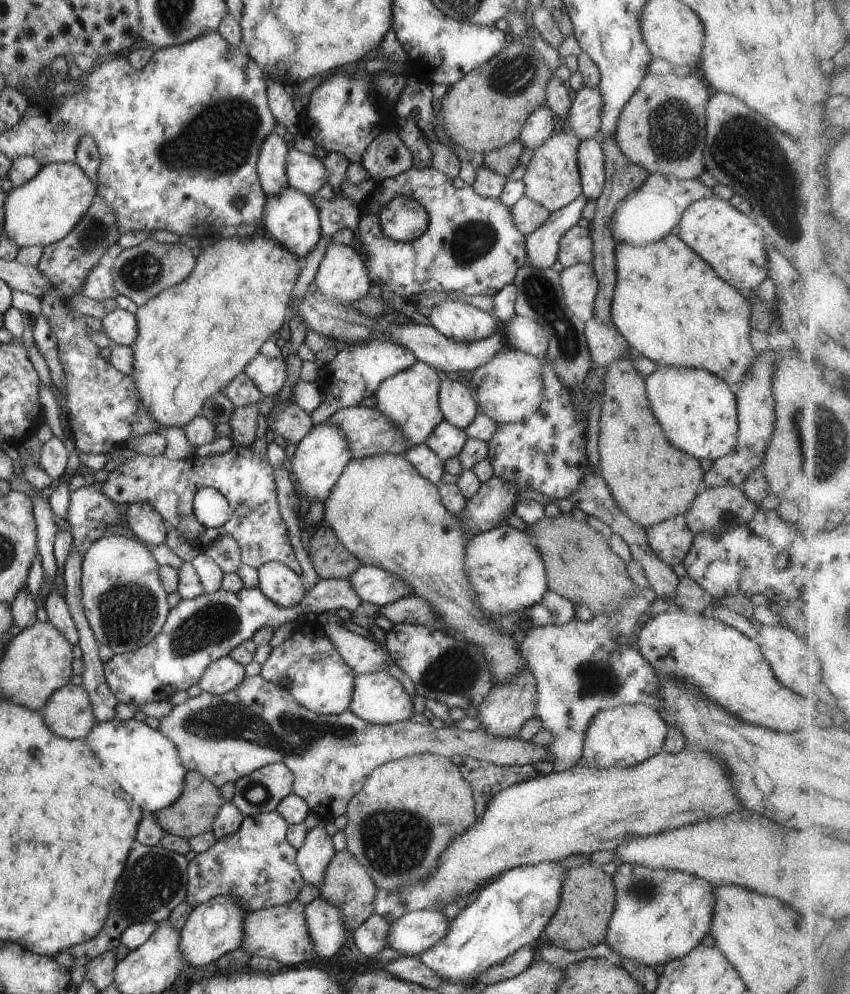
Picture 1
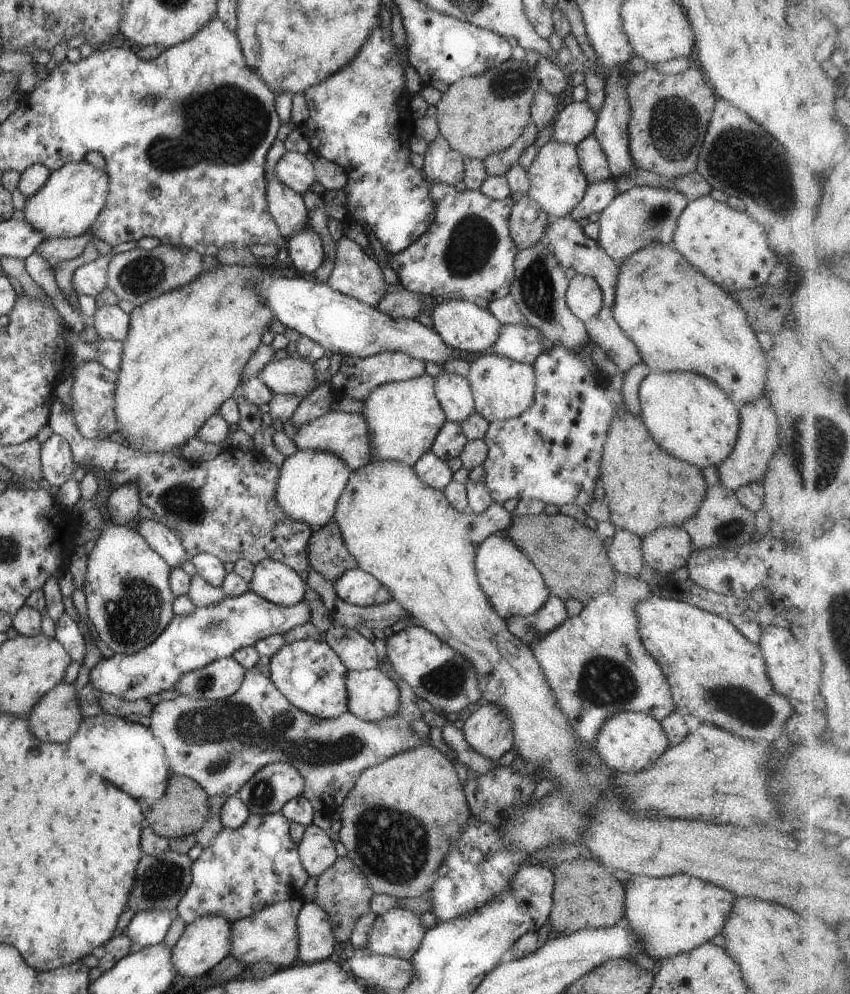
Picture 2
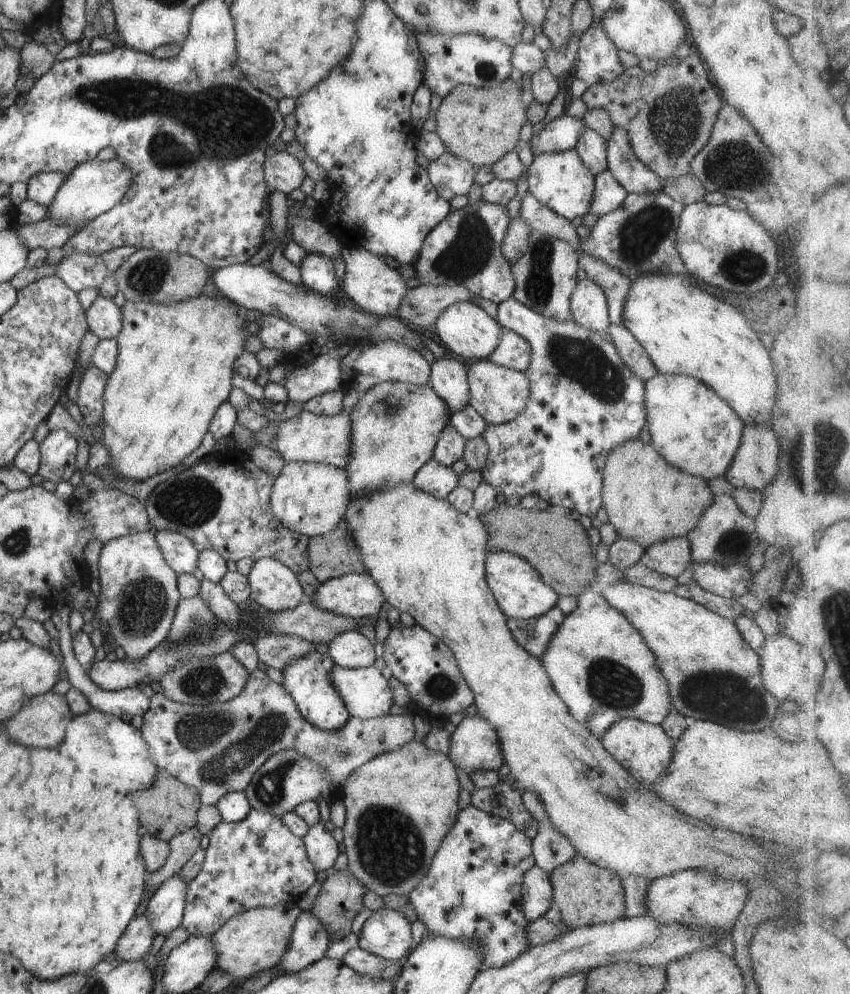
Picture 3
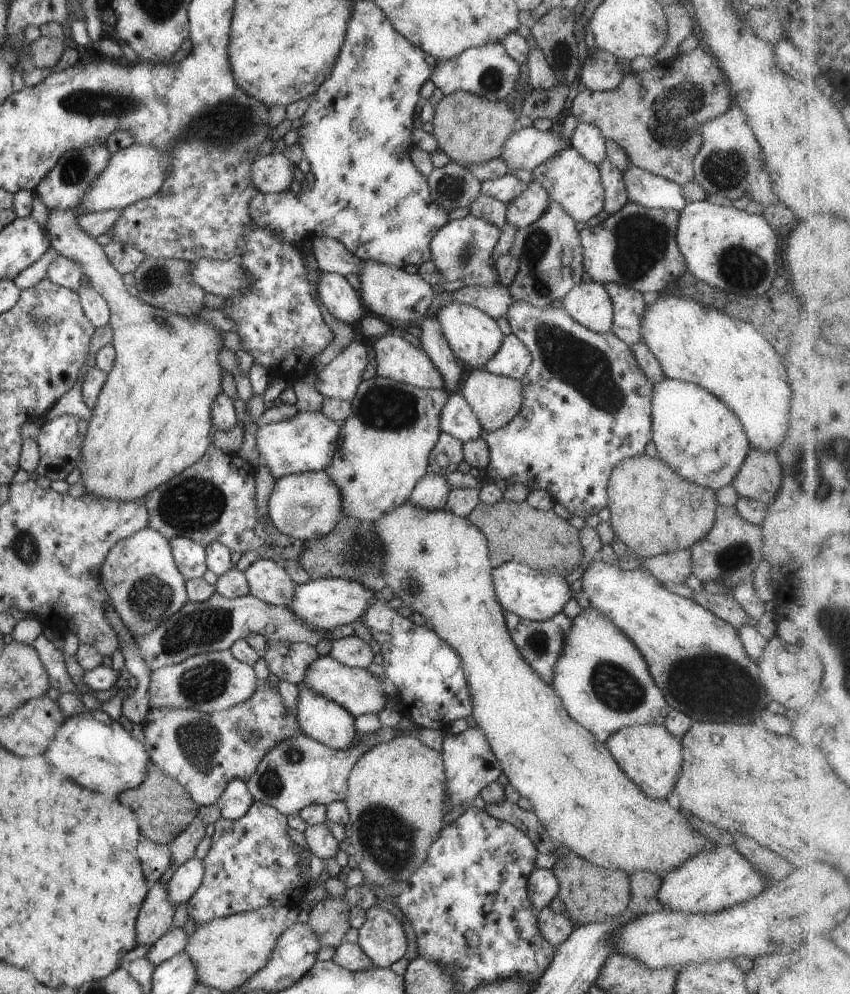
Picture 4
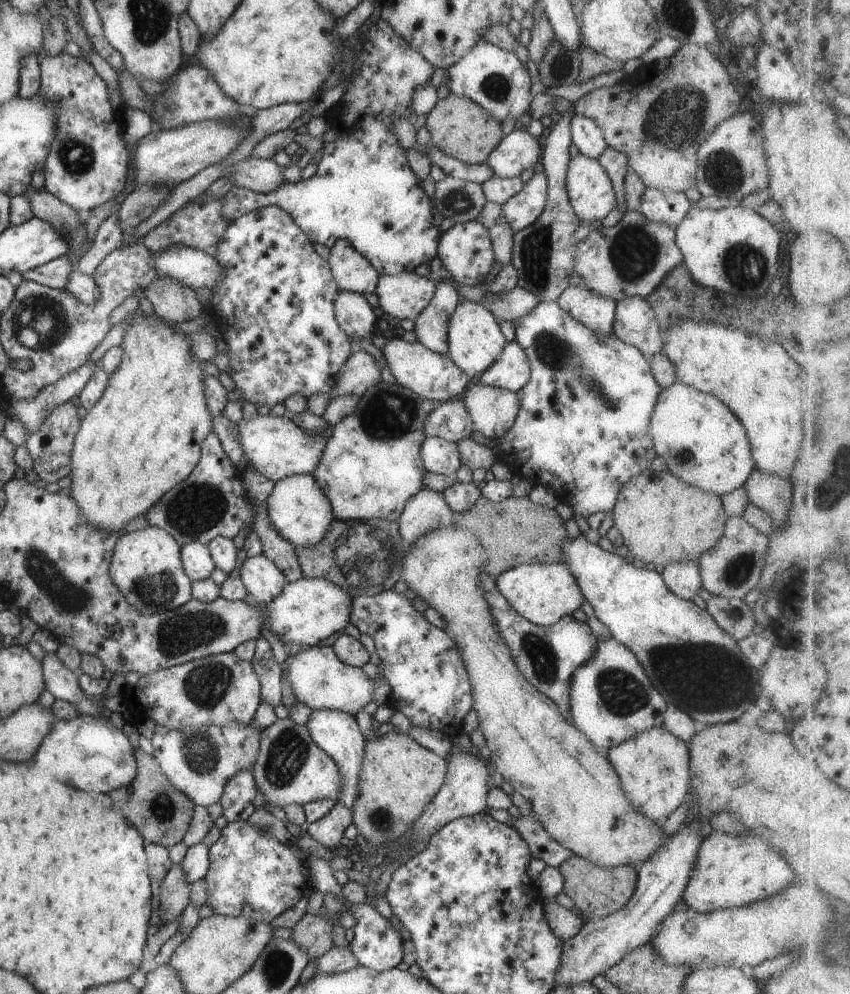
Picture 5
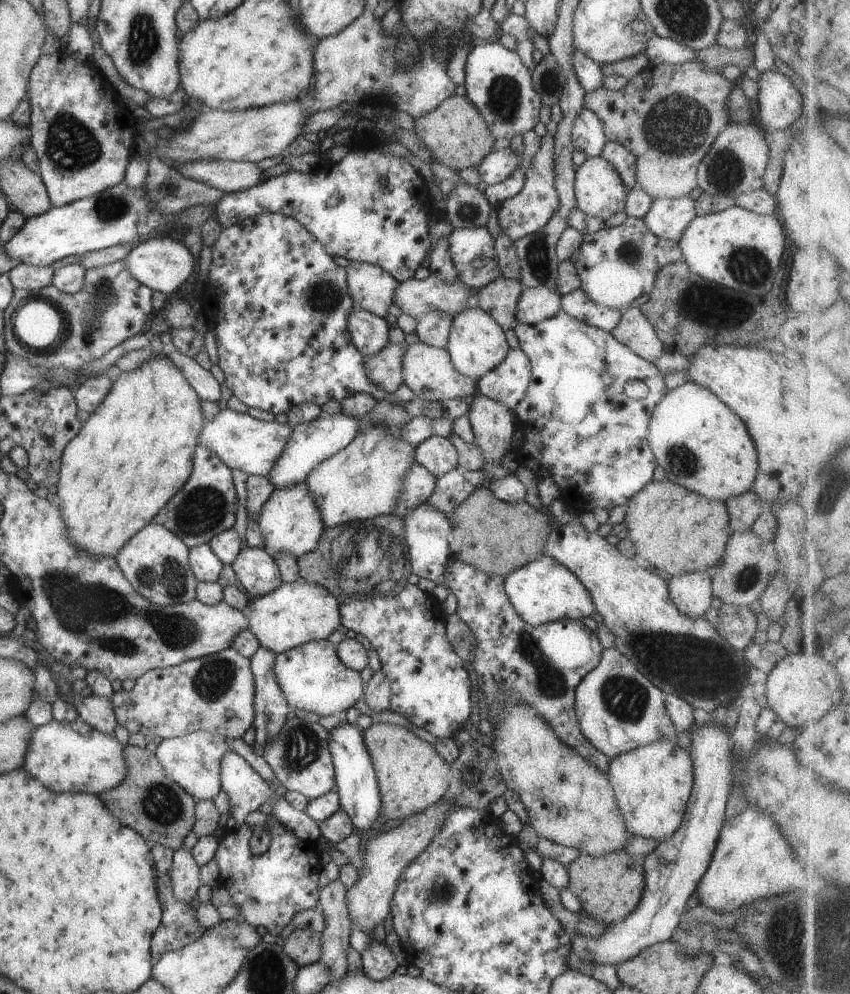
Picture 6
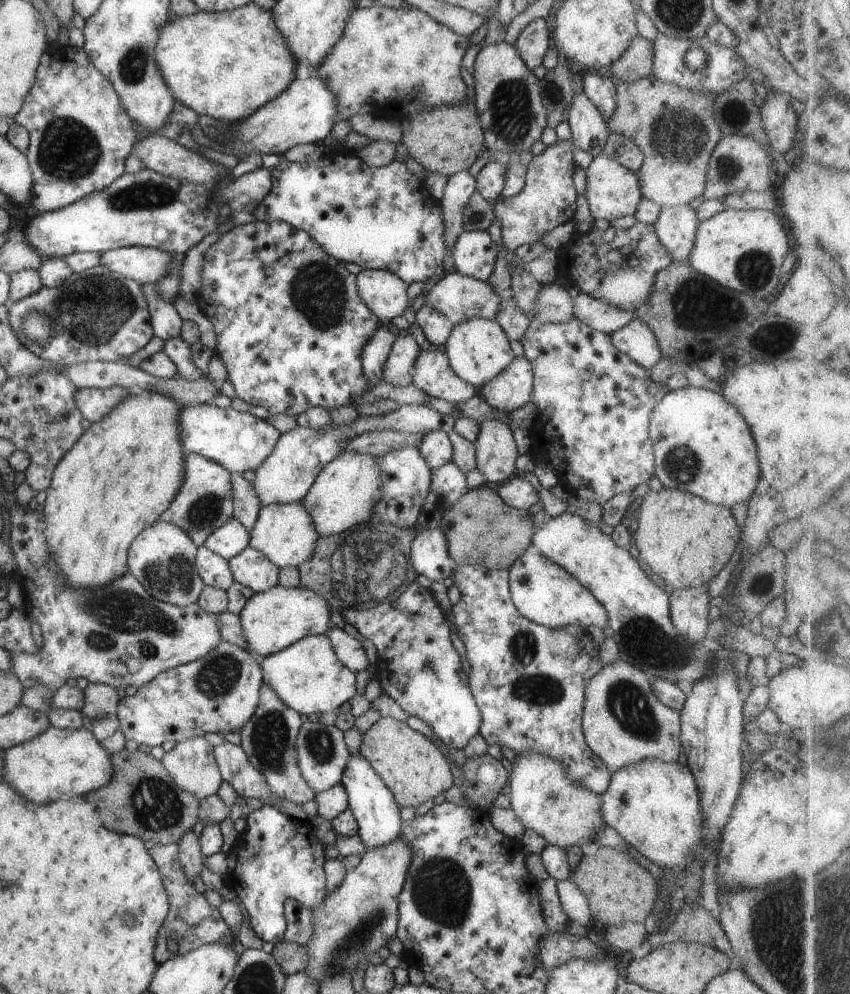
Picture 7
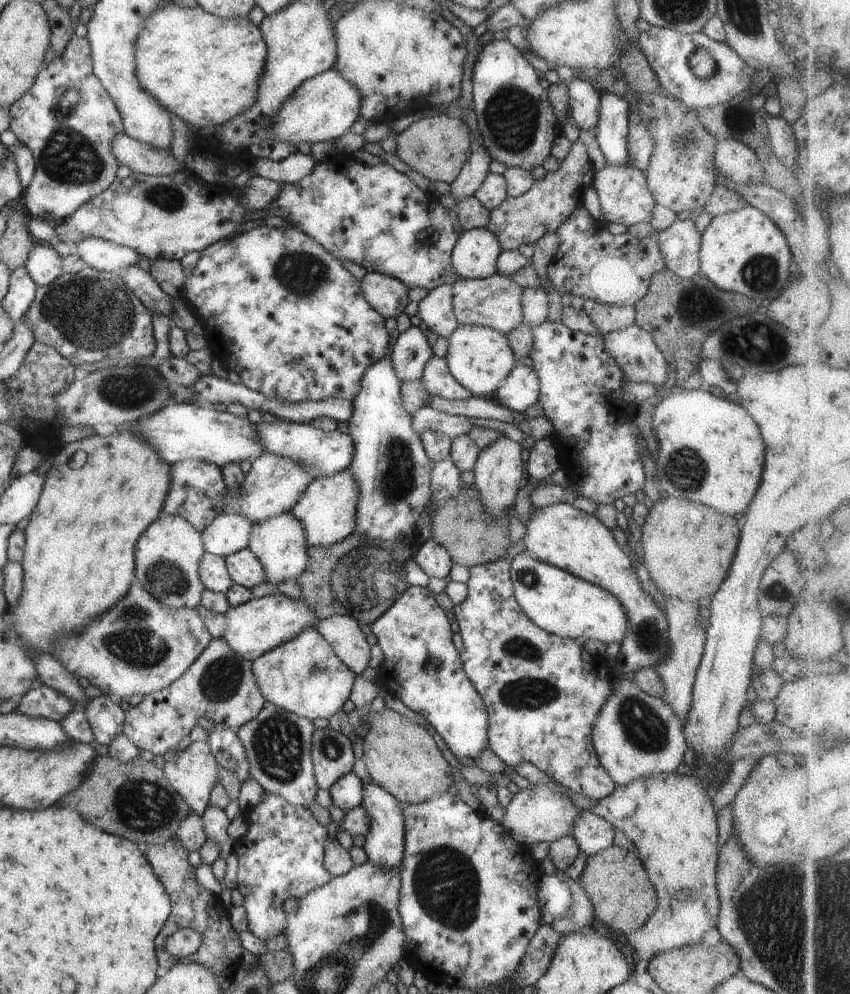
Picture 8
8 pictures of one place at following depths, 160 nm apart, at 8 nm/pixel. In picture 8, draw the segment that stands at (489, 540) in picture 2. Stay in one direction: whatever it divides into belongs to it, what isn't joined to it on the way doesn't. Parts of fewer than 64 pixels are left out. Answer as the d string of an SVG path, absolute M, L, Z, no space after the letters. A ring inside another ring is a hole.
M530 552L516 555L509 563L515 599L538 628L562 638L598 639L607 645L623 641L627 616L613 594L561 568L540 562Z

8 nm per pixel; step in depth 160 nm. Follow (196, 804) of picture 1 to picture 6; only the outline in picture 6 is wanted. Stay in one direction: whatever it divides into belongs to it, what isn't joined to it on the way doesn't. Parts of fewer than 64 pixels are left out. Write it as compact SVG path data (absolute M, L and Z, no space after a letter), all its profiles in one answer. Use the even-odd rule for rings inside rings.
M127 744L123 753L127 764L126 778L112 790L100 793L101 801L124 826L141 834L149 844L179 849L195 826L197 801L165 773L151 751Z

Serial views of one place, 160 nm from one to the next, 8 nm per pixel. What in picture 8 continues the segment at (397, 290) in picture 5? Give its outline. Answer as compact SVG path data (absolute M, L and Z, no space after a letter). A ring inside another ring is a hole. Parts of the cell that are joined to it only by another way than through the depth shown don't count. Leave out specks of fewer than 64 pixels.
M496 273L483 279L458 279L451 284L452 306L460 325L478 325L508 334L515 326L526 325L521 298L523 288L506 275Z

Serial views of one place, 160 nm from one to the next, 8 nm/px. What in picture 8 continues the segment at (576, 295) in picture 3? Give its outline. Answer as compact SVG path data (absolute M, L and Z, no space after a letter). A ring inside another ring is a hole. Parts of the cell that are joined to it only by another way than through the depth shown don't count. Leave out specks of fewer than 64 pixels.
M586 299L582 306L595 329L602 335L625 329L636 322L637 310L633 305L611 305Z

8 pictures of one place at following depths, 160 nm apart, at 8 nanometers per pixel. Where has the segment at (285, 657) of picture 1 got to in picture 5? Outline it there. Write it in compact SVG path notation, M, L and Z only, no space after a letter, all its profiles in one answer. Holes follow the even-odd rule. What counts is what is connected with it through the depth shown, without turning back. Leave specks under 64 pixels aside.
M314 710L305 726L310 732L312 741L336 762L336 766L342 774L342 788L340 788L337 802L353 810L354 802L358 800L358 782L362 778L366 735L356 723L354 715L338 710Z

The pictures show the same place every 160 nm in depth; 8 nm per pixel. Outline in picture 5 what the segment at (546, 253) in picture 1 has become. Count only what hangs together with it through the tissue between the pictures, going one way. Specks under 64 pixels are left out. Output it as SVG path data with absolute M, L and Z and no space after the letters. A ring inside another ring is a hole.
M608 147L597 159L612 183L617 198L617 208L622 212L628 210L624 186L625 174L629 168L627 156Z

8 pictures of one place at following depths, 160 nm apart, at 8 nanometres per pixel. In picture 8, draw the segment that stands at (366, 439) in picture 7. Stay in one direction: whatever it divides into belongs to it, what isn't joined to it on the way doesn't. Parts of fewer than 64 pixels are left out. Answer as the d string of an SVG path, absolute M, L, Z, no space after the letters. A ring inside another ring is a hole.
M280 419L274 424L260 422L253 424L258 431L262 444L265 446L264 453L279 454L293 458L300 463L313 478L333 475L335 472L349 468L355 448L351 434L344 434L341 430L321 431L308 423L290 423Z

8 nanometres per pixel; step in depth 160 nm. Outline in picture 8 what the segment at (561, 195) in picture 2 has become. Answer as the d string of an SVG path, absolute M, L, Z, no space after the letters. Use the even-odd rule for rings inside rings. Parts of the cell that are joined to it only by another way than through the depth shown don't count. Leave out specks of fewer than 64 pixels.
M607 162L603 168L596 170L593 174L591 186L598 193L604 224L616 222L629 227L638 222L649 222L652 209L657 205L654 195L648 188L645 173L628 163L613 165Z

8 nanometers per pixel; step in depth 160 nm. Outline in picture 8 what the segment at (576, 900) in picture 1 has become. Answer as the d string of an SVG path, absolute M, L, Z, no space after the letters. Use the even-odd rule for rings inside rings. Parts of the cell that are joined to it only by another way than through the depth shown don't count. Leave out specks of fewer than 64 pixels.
M616 845L587 855L584 870L578 881L590 897L596 918L624 934L641 927L658 904L655 886L636 851L628 851Z

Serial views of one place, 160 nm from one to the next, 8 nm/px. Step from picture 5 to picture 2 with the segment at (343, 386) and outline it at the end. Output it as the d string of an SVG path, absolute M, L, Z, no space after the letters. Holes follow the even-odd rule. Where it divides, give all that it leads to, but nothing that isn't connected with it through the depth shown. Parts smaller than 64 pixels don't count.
M290 356L272 359L256 377L276 394L304 395L315 385L313 364Z

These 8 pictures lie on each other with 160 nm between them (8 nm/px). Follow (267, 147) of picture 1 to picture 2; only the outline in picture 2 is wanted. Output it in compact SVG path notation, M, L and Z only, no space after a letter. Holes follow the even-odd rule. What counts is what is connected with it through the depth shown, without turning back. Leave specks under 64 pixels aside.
M276 139L266 153L265 179L267 209L287 240L291 234L307 227L309 218L302 195L287 187L276 176L275 166L283 154L286 154L284 142Z

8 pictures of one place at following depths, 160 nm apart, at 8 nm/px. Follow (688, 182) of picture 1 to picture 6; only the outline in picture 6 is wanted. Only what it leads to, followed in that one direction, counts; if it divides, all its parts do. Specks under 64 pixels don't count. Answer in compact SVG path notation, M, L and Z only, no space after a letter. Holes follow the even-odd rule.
M628 217L620 226L584 235L582 244L569 259L581 278L581 289L593 301L625 311L644 305L654 288L657 272L682 258L677 242L652 234L644 218Z

